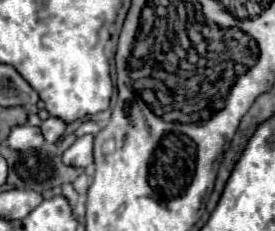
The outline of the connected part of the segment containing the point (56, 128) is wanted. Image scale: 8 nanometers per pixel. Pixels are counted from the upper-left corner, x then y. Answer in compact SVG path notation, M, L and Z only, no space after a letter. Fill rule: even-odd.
M50 116L48 120L42 122L40 128L42 128L44 140L46 140L48 144L54 144L54 142L64 134L64 130L66 130L66 122L62 122L62 118L54 118L54 116Z

